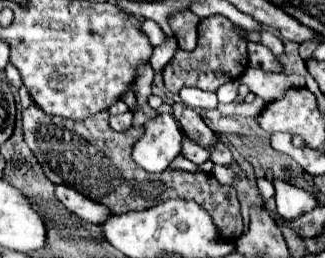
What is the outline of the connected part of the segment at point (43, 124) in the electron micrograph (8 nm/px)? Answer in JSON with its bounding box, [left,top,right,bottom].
[23,65,163,215]

